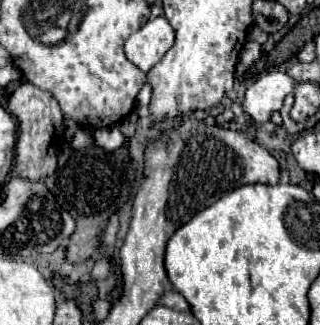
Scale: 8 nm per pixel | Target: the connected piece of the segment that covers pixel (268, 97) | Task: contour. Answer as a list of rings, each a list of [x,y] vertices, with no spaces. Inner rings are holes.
[[[273,70],[259,78],[245,92],[245,114],[249,114],[255,122],[267,122],[271,118],[271,112],[283,106],[283,98],[291,92],[289,84],[291,78],[279,70]]]

